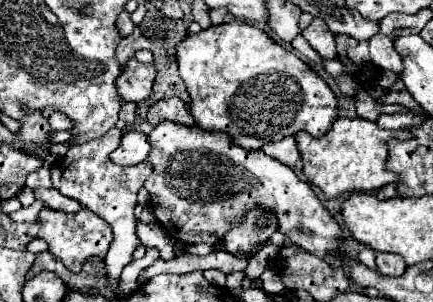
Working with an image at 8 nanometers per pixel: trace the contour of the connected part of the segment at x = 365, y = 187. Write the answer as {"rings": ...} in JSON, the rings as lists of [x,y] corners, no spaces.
{"rings":[[[337,118],[325,136],[313,138],[307,132],[297,132],[295,140],[303,160],[303,174],[311,184],[321,188],[327,200],[333,200],[339,198],[341,194],[371,192],[379,190],[385,184],[395,182],[393,172],[385,170],[387,140],[401,136],[405,136],[403,130],[399,132],[383,130],[375,122],[365,118],[353,118],[353,120]]]}

